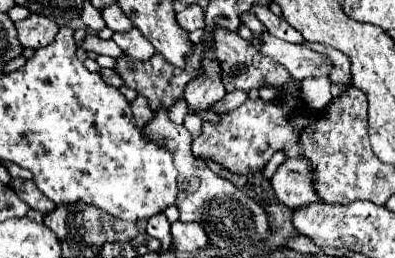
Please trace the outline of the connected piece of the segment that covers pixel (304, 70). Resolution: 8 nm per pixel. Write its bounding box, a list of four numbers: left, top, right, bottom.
[252,33,330,81]

